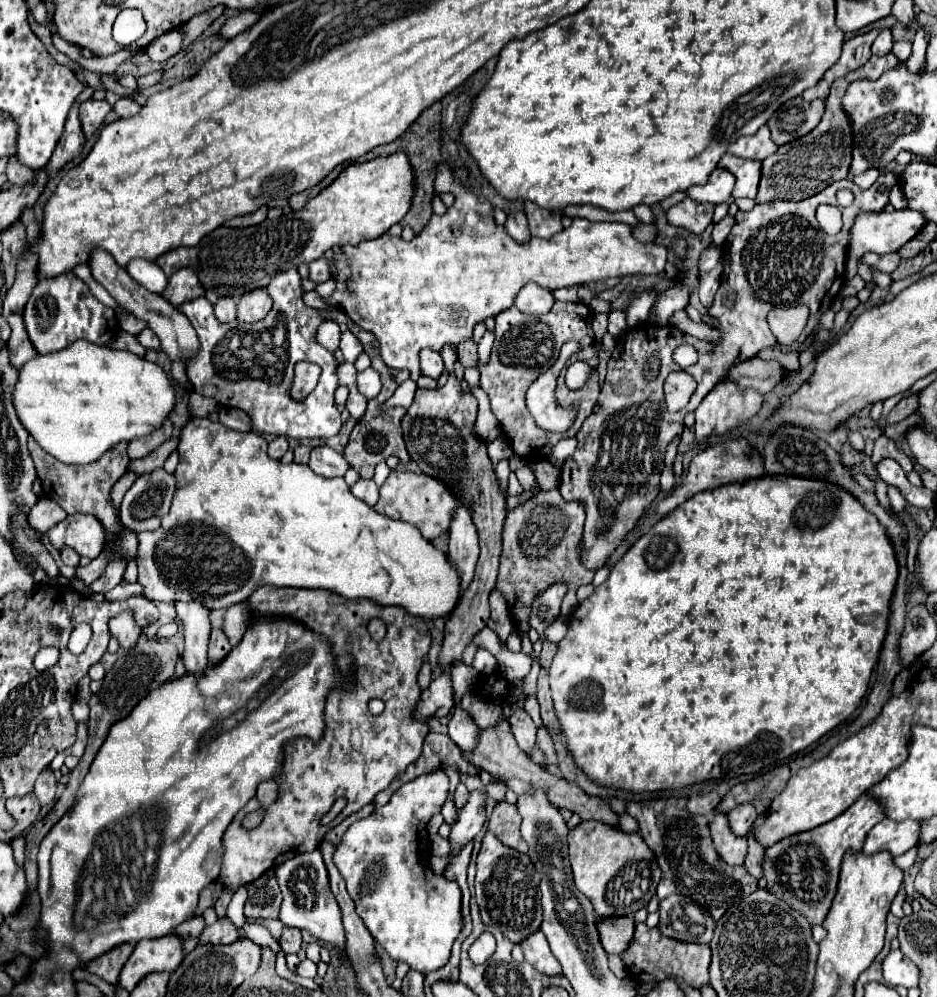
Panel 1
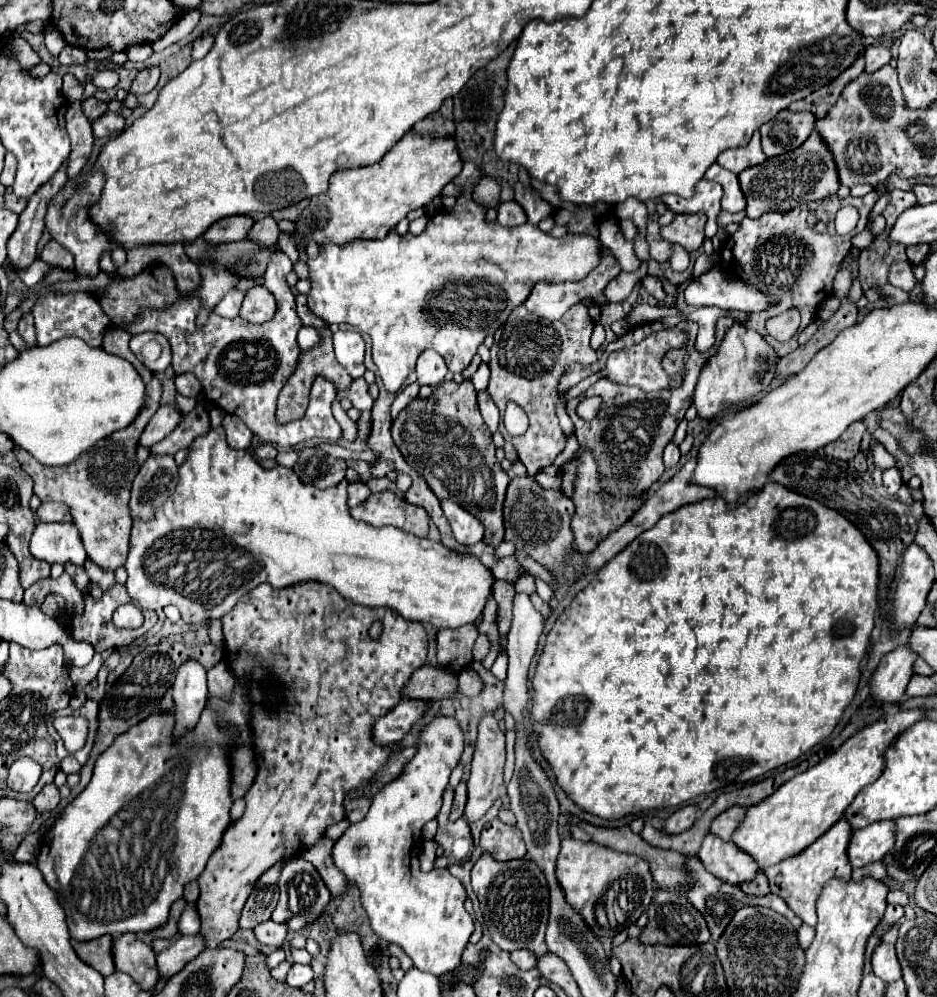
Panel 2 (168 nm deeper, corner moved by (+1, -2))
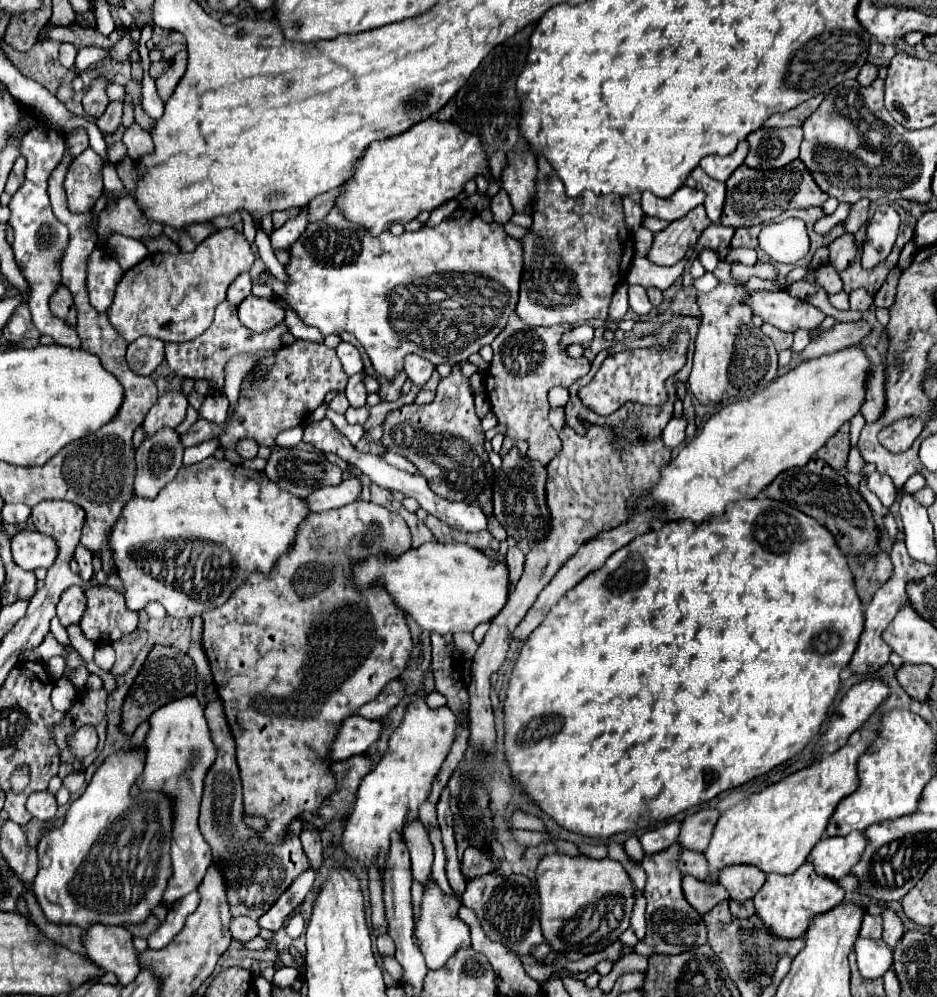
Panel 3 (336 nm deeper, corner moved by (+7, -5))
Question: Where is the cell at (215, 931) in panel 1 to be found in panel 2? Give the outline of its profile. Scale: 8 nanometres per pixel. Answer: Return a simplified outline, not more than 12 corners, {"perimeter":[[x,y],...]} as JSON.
{"perimeter":[[200,933],[184,935],[158,953],[162,977],[176,975],[206,949]]}

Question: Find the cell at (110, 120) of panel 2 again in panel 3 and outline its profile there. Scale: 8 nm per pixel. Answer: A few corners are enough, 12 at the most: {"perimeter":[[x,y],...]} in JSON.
{"perimeter":[[74,130],[64,138],[70,156],[88,148],[86,130]]}

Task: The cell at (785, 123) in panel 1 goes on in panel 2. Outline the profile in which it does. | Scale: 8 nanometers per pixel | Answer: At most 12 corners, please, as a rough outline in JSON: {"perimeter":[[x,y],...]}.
{"perimeter":[[780,111],[760,127],[766,157],[800,147],[814,129],[810,111]]}

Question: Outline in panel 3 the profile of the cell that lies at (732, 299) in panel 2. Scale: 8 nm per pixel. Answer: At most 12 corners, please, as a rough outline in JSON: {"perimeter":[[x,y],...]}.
{"perimeter":[[750,292],[746,304],[782,332],[826,318],[788,292]]}

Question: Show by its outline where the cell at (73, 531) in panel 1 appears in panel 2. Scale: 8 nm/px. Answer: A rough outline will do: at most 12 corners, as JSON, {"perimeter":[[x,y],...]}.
{"perimeter":[[38,523],[30,541],[36,559],[84,565],[74,523]]}

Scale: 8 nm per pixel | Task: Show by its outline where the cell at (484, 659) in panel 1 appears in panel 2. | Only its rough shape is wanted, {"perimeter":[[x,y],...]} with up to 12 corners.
{"perimeter":[[500,651],[490,671],[500,681],[506,679],[508,657]]}

